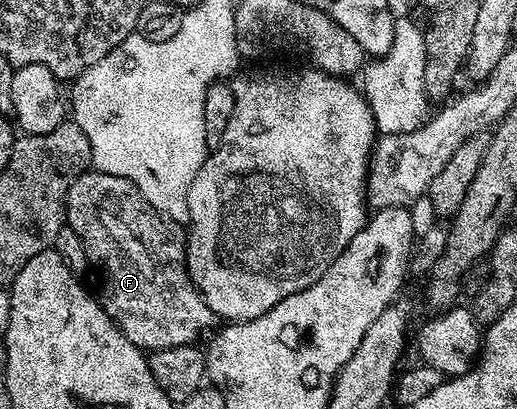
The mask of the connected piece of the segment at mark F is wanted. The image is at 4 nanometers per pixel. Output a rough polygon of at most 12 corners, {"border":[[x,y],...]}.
{"border":[[84,171],[65,223],[103,308],[147,353],[216,326],[184,224]]}

